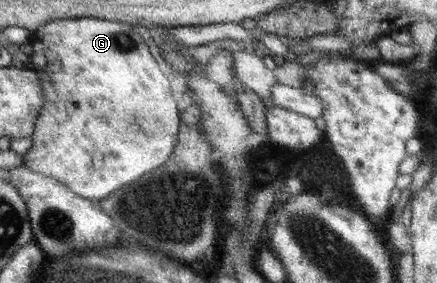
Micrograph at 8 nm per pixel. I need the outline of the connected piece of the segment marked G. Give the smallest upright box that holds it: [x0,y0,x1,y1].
[20,18,179,202]

